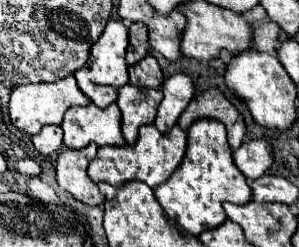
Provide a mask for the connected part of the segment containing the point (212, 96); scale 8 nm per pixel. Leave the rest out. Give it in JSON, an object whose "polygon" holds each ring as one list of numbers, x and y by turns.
{"polygon":[[207,89,201,95,191,99,191,105,181,113,179,125,187,131,189,125,197,119,217,119,227,127,229,147,235,151,243,143,245,137,245,123,239,111,225,99,225,95,219,89]]}

